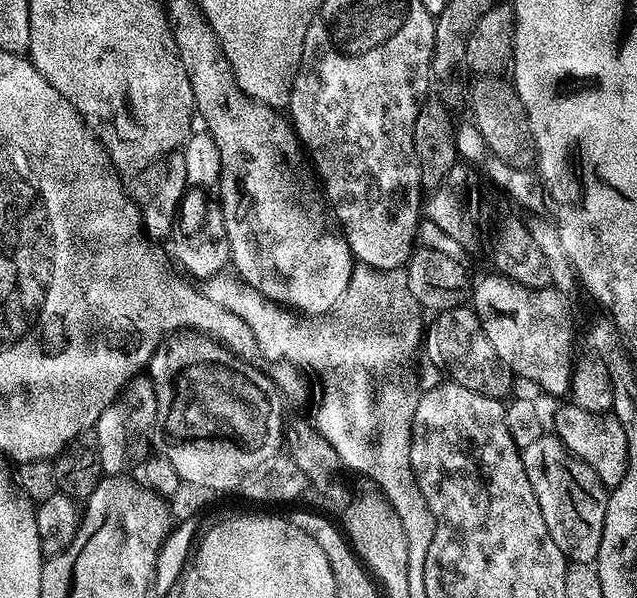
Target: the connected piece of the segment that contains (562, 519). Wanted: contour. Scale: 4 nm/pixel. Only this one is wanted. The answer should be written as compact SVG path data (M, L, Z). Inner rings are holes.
M544 435L521 452L529 487L533 487L533 495L537 495L537 507L541 507L541 516L545 527L549 527L549 535L553 535L553 543L561 547L568 562L576 565L598 562L609 490L588 465L563 446L559 437Z

